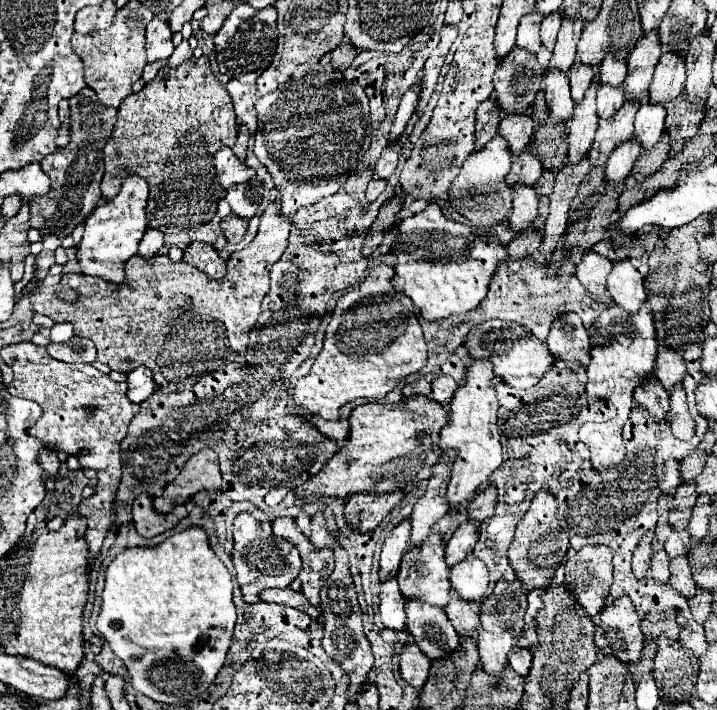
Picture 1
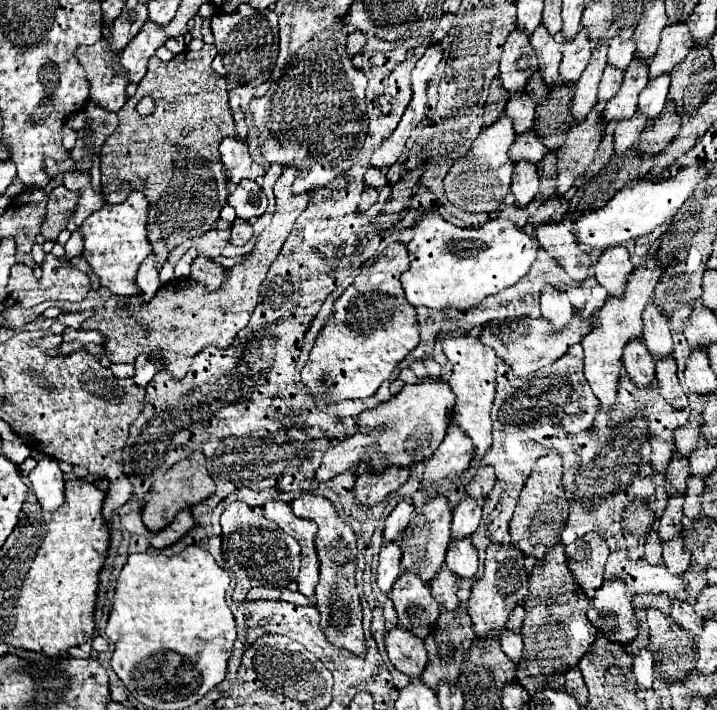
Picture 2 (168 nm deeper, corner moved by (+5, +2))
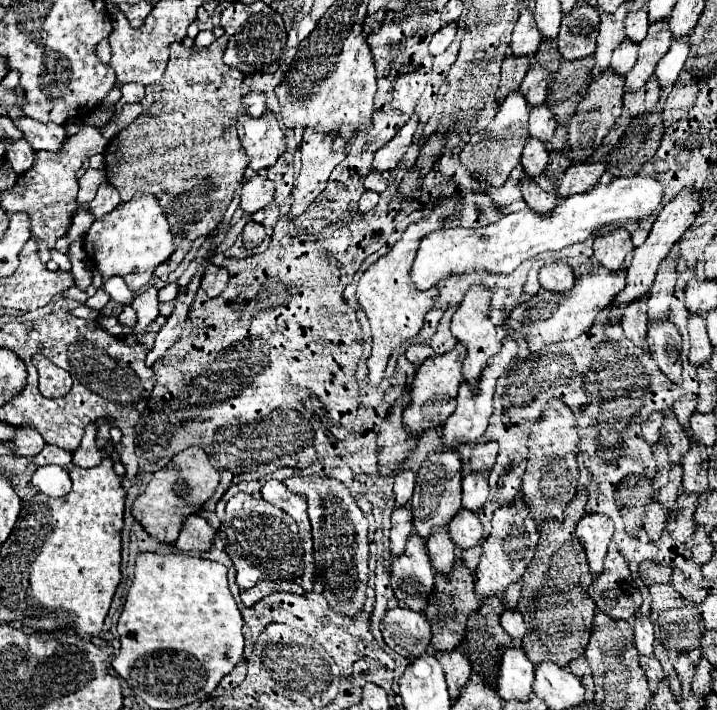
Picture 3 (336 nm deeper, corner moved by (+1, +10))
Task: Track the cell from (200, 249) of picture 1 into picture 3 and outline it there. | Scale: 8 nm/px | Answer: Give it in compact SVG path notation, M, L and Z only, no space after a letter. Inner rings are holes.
M210 263L202 275L202 289L206 291L208 297L218 297L220 291L226 287L228 279L230 279L230 275L224 267Z

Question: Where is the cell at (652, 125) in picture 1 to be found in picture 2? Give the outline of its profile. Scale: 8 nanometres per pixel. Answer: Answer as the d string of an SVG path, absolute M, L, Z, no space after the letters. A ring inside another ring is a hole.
M664 73L664 75L656 77L654 81L650 81L642 89L638 109L642 113L646 113L648 119L654 119L654 117L658 117L658 113L662 113L664 103L666 103L666 95L668 95L668 87L670 87L670 73Z

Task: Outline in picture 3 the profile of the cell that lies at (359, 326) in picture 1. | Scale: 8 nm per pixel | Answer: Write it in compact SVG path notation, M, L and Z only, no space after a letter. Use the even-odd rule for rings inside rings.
M456 197L446 199L428 217L424 217L416 223L410 223L408 229L402 233L402 237L392 245L392 249L362 273L362 277L358 281L356 297L358 297L358 305L364 309L368 321L370 321L370 327L372 327L374 347L372 347L372 355L368 357L368 383L370 385L380 385L392 351L396 347L400 347L404 341L408 341L420 333L422 323L424 323L424 315L436 303L436 295L438 295L436 287L432 287L428 291L418 291L414 287L414 283L410 281L410 269L412 269L412 263L416 257L416 249L418 249L420 239L424 235L440 229L446 217L452 219L460 211L462 211L462 205L458 203Z

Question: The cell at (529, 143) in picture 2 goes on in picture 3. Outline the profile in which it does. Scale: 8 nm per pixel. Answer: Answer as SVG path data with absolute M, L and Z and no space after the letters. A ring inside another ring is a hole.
M544 105L532 107L530 119L528 119L530 137L538 139L538 141L548 141L552 137L554 129L556 129L556 121L554 121L554 115L550 113L550 109Z

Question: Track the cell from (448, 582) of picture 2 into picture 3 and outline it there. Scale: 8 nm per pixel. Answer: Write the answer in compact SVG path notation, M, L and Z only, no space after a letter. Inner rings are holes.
M438 529L436 533L432 533L430 539L426 541L426 547L432 567L436 569L436 573L446 577L456 563L456 547L448 537L448 529Z

